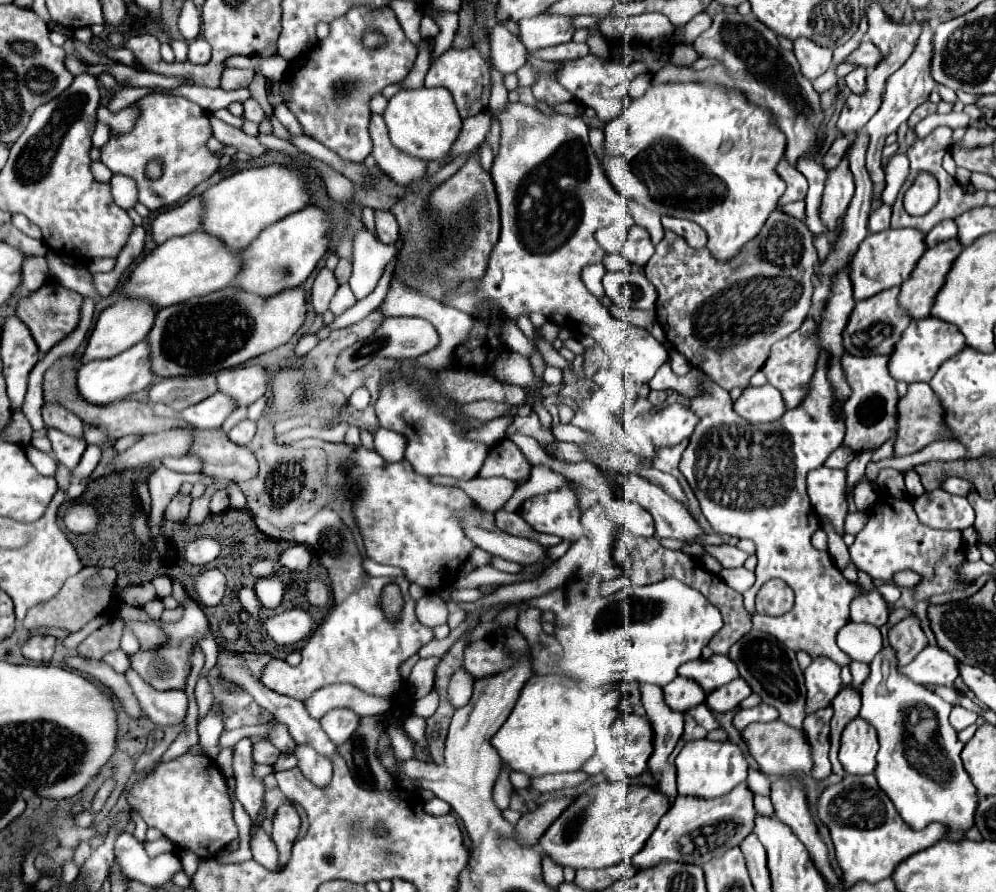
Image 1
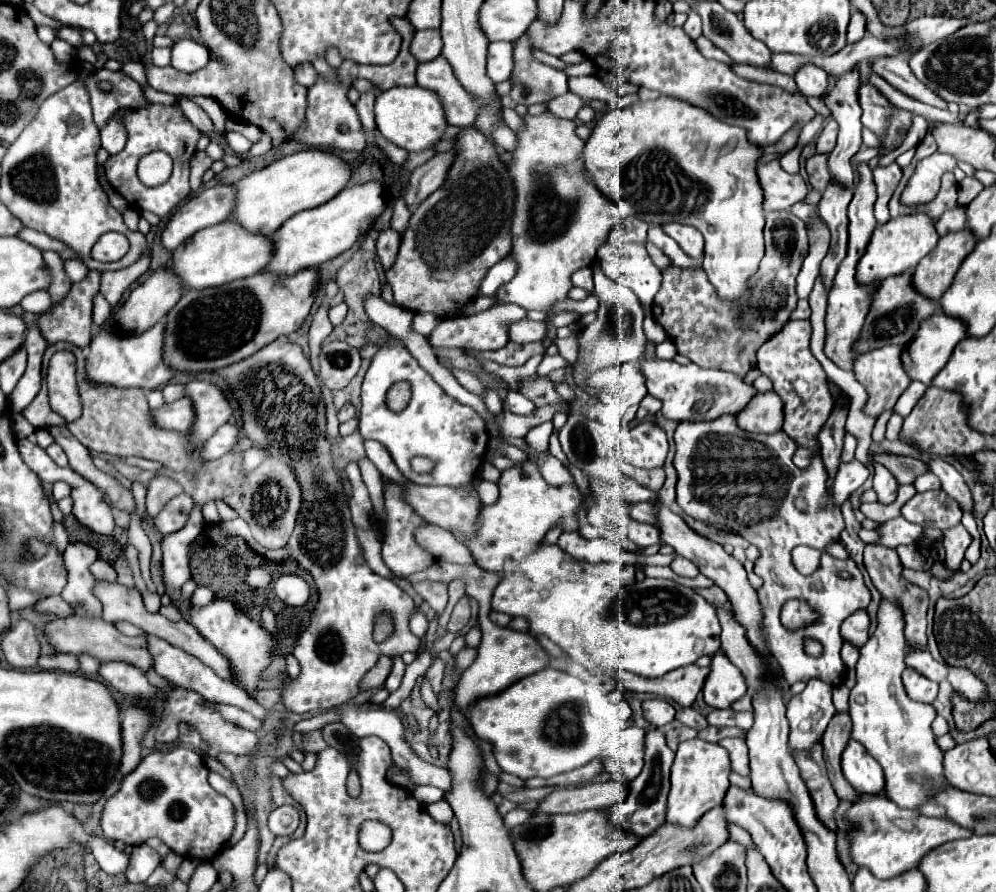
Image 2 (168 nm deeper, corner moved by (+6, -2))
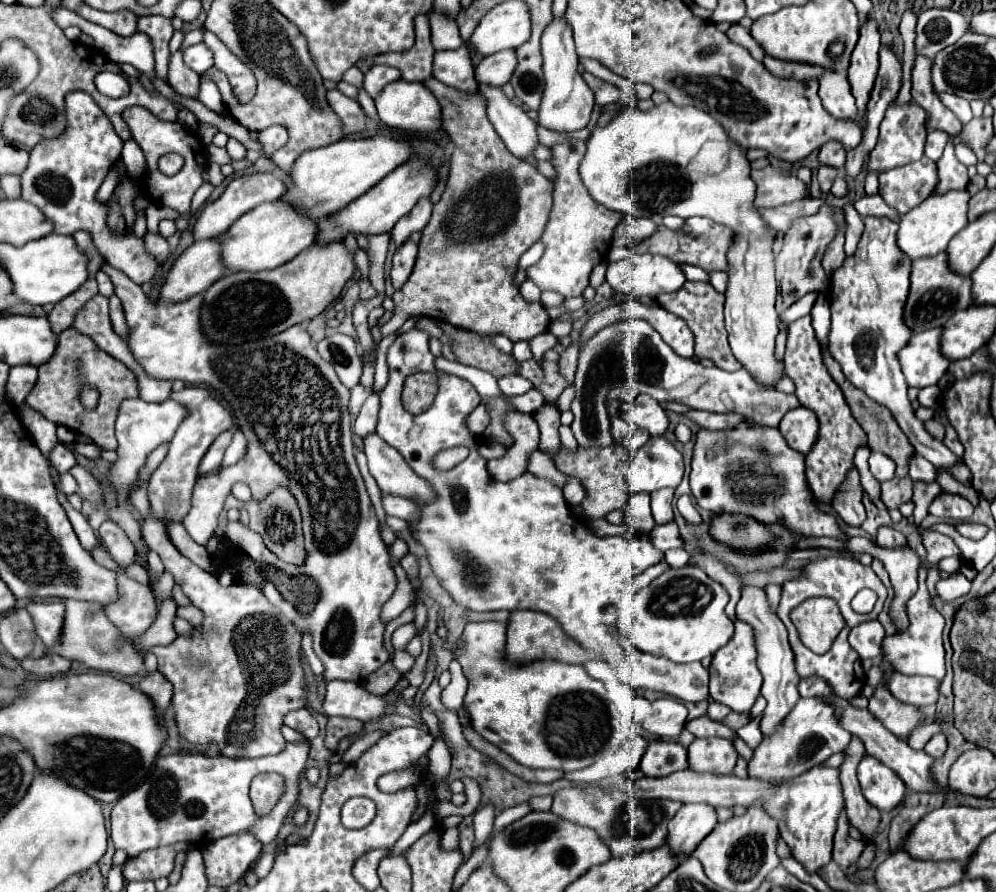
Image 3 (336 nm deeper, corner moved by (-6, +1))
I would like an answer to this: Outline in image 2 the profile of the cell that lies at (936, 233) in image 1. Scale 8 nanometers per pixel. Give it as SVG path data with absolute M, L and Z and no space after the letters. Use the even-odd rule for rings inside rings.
M957 206L953 210L947 210L939 222L937 222L937 232L939 236L945 236L949 232L957 232L967 226L967 216L965 216L965 206Z

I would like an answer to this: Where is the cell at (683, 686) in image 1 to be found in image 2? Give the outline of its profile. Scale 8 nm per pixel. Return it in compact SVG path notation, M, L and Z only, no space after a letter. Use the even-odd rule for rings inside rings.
M651 698L643 702L643 718L653 726L661 728L675 718L675 708L663 698Z

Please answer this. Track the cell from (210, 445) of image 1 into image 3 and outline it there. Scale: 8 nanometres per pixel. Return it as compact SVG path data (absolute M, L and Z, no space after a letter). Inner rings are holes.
M65 329L59 335L57 349L53 357L49 357L47 363L39 367L39 379L33 391L27 395L27 403L45 415L55 425L67 425L67 429L87 435L93 439L95 445L107 451L117 449L117 439L113 433L113 421L119 411L121 401L125 399L135 399L139 397L139 383L133 371L125 367L121 361L113 359L105 351L101 351L87 335L77 333L75 329ZM81 383L91 383L99 389L99 403L93 411L87 411L79 403L79 387Z

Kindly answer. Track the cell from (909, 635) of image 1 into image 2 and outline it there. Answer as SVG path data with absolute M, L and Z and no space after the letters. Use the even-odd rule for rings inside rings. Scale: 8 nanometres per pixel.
M867 544L863 556L865 556L863 564L865 564L865 568L873 580L873 586L881 592L881 596L895 600L903 608L905 622L907 622L907 626L905 626L907 644L909 646L927 646L927 636L925 636L925 630L927 630L925 616L927 616L927 608L929 608L927 590L919 588L919 586L915 586L903 578L903 566L901 566L901 560L893 548L879 546L879 544Z

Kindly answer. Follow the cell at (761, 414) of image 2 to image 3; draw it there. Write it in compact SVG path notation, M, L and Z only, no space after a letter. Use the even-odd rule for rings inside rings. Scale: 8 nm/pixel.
M795 407L793 411L787 411L785 417L781 419L779 431L793 449L807 455L817 437L819 421L811 409Z

